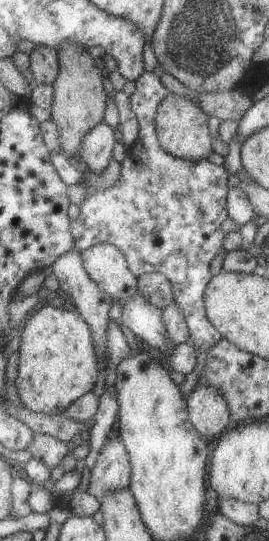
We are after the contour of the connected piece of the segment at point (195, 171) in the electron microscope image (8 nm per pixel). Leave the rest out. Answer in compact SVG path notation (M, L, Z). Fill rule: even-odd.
M145 72L143 75L136 81L136 90L131 95L132 108L135 110L135 113L138 115L140 121L140 134L137 143L133 145L130 150L127 150L127 156L122 163L121 175L117 180L117 183L114 183L109 189L106 190L96 190L91 188L88 191L87 199L85 203L80 207L80 213L77 219L72 221L72 232L74 233L76 239L76 247L79 249L79 252L89 249L97 244L110 243L118 245L125 253L126 258L128 259L128 264L130 270L138 277L146 276L147 274L165 274L174 285L174 296L176 297L177 303L180 304L183 313L185 314L188 326L190 327L190 343L199 347L202 351L207 351L209 348L213 348L215 344L221 340L222 334L218 332L215 325L206 317L206 308L205 308L205 291L206 285L210 283L211 273L209 272L209 263L215 255L219 255L223 251L223 245L225 243L225 233L221 231L221 223L225 221L225 217L228 217L225 213L225 195L227 193L227 171L223 165L218 166L210 163L205 160L191 161L186 160L180 157L169 153L162 145L158 136L158 125L156 124L156 117L158 116L158 107L162 104L162 101L166 99L167 96L171 95L170 89L162 82L161 77L159 77L154 72Z

